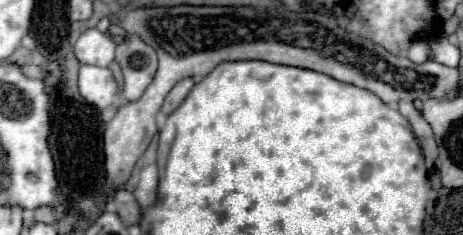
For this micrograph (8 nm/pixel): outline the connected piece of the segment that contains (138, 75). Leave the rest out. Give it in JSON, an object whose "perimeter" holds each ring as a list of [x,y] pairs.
{"perimeter":[[[137,35],[127,37],[117,45],[117,63],[123,71],[123,93],[127,101],[137,101],[157,71],[157,53]]]}

